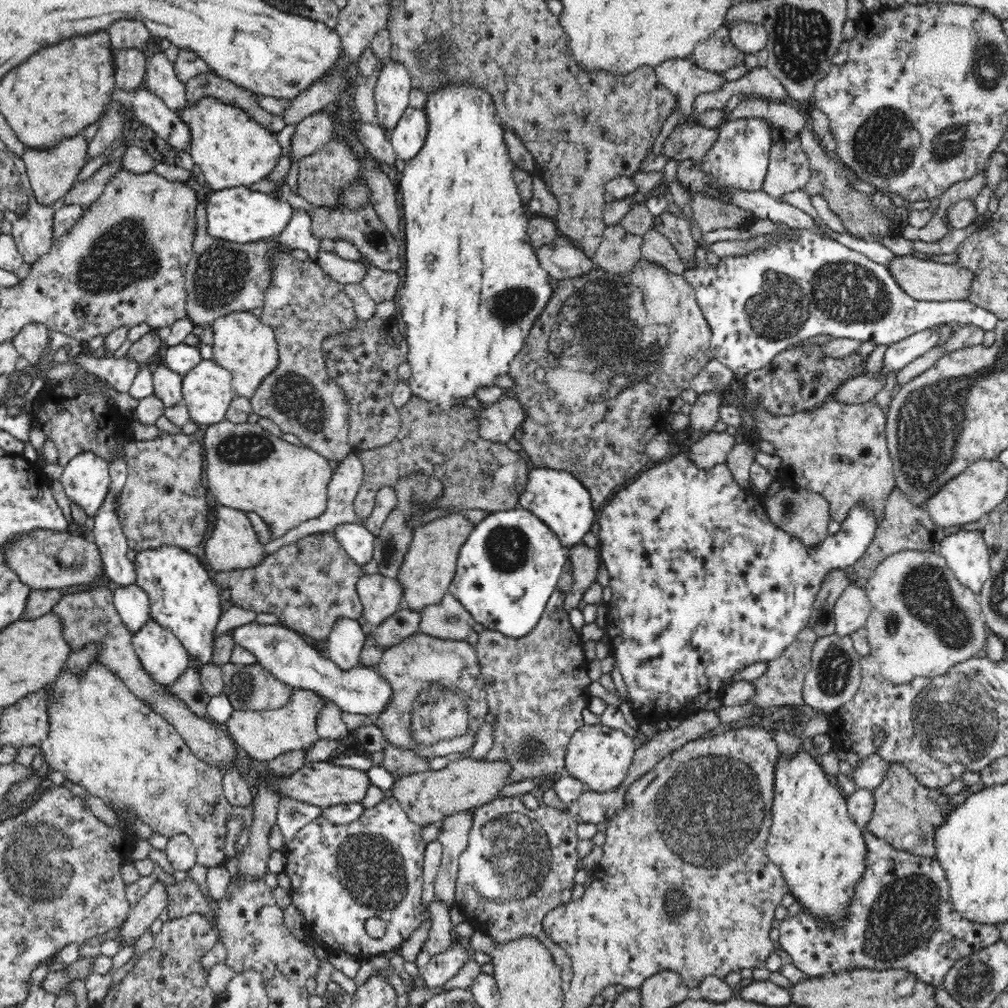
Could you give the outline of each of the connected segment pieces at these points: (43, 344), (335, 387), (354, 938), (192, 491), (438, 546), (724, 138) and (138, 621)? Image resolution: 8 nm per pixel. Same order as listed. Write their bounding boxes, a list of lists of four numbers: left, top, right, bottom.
[[13,323,50,370],[250,248,359,461],[284,796,431,960],[118,435,208,552],[396,513,474,612],[701,118,770,189],[114,582,151,633]]

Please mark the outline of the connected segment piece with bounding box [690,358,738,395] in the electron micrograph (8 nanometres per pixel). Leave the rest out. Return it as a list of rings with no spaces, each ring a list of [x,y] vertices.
[[[712,359],[690,381],[690,388],[698,395],[710,390],[733,389],[738,377],[719,360]]]

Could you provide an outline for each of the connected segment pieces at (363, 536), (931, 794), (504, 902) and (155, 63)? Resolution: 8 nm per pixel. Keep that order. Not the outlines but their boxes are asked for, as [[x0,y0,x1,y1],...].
[[332,524,375,566],[866,763,948,857],[454,796,581,987],[146,51,186,111]]

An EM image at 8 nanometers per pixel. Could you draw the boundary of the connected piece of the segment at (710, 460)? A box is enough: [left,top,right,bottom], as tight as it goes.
[686,430,735,471]

